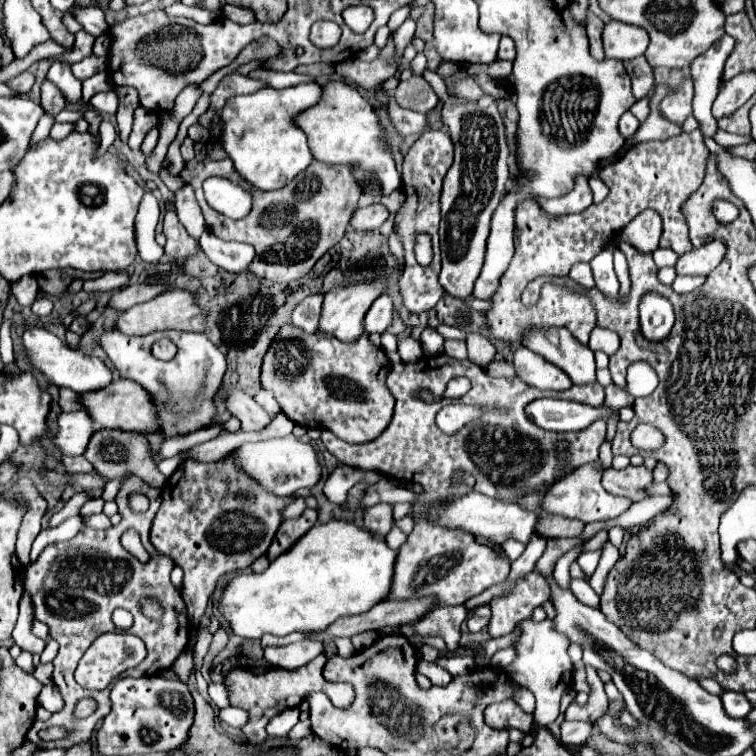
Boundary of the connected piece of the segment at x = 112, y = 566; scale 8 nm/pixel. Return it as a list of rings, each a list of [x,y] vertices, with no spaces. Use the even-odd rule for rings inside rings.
[[[131,476],[129,480],[125,480],[121,484],[121,490],[115,496],[115,502],[119,506],[119,512],[123,516],[121,524],[109,528],[109,530],[93,530],[93,528],[83,528],[73,540],[67,542],[57,542],[57,544],[49,544],[39,558],[25,568],[25,592],[31,596],[33,604],[35,604],[35,618],[45,622],[49,626],[49,636],[53,640],[59,642],[59,652],[53,660],[53,682],[59,688],[63,700],[65,700],[65,708],[57,714],[53,714],[47,722],[35,722],[31,726],[31,730],[27,732],[27,740],[35,742],[37,746],[45,748],[43,742],[39,740],[37,732],[49,726],[65,726],[75,730],[73,736],[59,740],[59,748],[71,748],[75,744],[81,742],[89,742],[91,736],[95,734],[95,728],[99,726],[99,722],[111,712],[111,700],[109,700],[109,692],[111,686],[105,690],[97,690],[97,692],[87,692],[85,688],[81,688],[75,678],[73,672],[81,660],[81,656],[85,654],[85,650],[89,648],[89,644],[101,634],[101,632],[113,632],[115,624],[111,620],[111,614],[115,608],[125,608],[133,614],[135,622],[131,626],[131,634],[139,636],[145,646],[147,646],[147,670],[153,668],[155,672],[159,670],[167,670],[177,656],[185,650],[187,642],[189,642],[189,618],[187,618],[187,610],[185,610],[185,602],[181,598],[181,594],[173,588],[169,574],[173,570],[173,560],[161,552],[157,552],[153,548],[153,544],[149,542],[149,530],[151,530],[151,522],[159,510],[161,504],[161,488],[153,488],[149,484],[145,484],[137,478]],[[129,492],[139,492],[145,494],[149,498],[149,510],[145,512],[133,512],[129,506]],[[129,528],[135,528],[135,532],[139,532],[141,542],[145,548],[151,550],[149,562],[139,562],[137,558],[133,558],[123,546],[121,546],[121,534]],[[143,596],[155,596],[163,608],[165,614],[159,622],[151,622],[149,618],[145,618],[139,610],[139,598]],[[81,698],[95,698],[97,700],[97,712],[91,714],[89,718],[77,720],[73,716],[75,704]]]

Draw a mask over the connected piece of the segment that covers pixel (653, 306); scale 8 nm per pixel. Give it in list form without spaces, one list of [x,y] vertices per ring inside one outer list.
[[[647,292],[639,305],[639,320],[645,338],[663,340],[675,322],[673,304],[657,292]]]

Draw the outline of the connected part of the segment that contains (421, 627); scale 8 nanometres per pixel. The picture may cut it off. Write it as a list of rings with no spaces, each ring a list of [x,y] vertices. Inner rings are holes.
[[[441,606],[437,610],[431,610],[423,620],[415,622],[413,626],[399,628],[403,636],[441,636],[447,644],[447,650],[453,652],[459,648],[459,638],[461,638],[461,622],[467,618],[467,608],[465,606]]]

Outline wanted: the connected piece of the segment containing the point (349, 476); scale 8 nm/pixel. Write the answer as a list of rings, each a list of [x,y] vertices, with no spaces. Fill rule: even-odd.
[[[337,466],[337,468],[329,474],[323,492],[325,492],[325,496],[327,496],[331,502],[343,504],[345,498],[347,498],[349,488],[351,488],[353,484],[357,484],[359,480],[367,480],[369,484],[375,484],[375,482],[379,482],[379,478],[381,478],[381,474],[375,472],[375,470],[363,472],[363,470],[349,468],[349,466]]]

